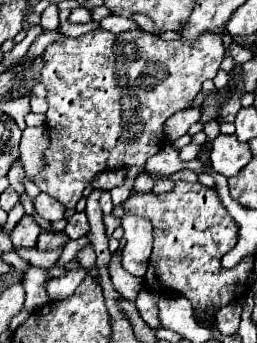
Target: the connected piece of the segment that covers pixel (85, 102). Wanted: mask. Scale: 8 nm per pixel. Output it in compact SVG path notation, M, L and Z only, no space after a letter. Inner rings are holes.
M95 30L79 38L59 40L47 46L45 54L47 66L41 74L41 80L47 88L49 110L45 116L51 144L45 150L45 168L39 178L35 178L35 184L41 188L41 192L47 192L49 196L55 196L61 204L65 204L65 208L75 208L75 204L83 196L85 186L97 172L109 168L125 168L125 162L129 162L127 166L145 166L145 160L161 150L159 140L163 144L165 120L171 114L187 108L199 94L201 84L215 78L225 56L225 48L217 34L203 34L203 38L197 38L195 42L183 42L183 38L163 40L139 30L121 34ZM119 100L125 102L129 108L117 110Z

